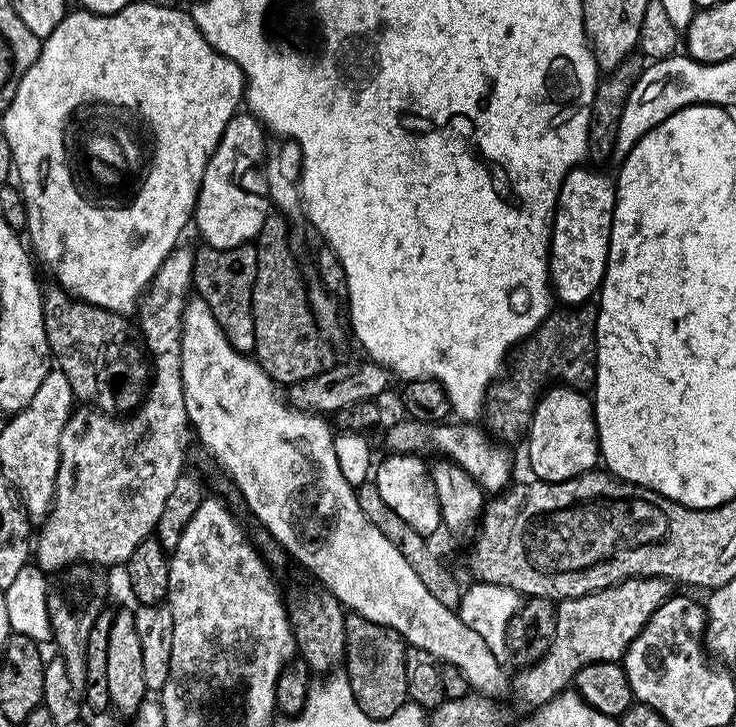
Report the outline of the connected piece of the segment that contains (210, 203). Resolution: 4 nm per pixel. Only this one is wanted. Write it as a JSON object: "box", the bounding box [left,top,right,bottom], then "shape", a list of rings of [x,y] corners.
{"box":[194,114,270,249],"shape":[[[237,114],[226,126],[214,154],[208,159],[196,199],[194,228],[196,224],[209,249],[236,248],[239,244],[255,241],[256,235],[262,230],[262,222],[266,222],[270,214],[267,195],[260,193],[259,196],[244,185],[244,179],[265,163],[264,134],[266,128],[255,116]]]}

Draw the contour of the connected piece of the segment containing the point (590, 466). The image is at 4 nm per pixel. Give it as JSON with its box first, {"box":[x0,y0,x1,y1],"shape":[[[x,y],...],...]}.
{"box":[526,388,600,482],"shape":[[[552,388],[546,392],[536,401],[526,433],[528,464],[536,475],[533,477],[540,482],[555,482],[593,471],[600,456],[593,401],[572,388]]]}

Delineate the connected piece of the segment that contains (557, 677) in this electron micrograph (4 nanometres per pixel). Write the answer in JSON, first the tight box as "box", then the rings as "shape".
{"box":[513,577,669,708],"shape":[[[628,577],[606,590],[559,601],[552,644],[538,663],[523,667],[513,675],[513,695],[517,695],[522,703],[537,708],[565,691],[576,673],[588,665],[619,663],[645,622],[669,599],[668,588],[669,581],[660,577]]]}

